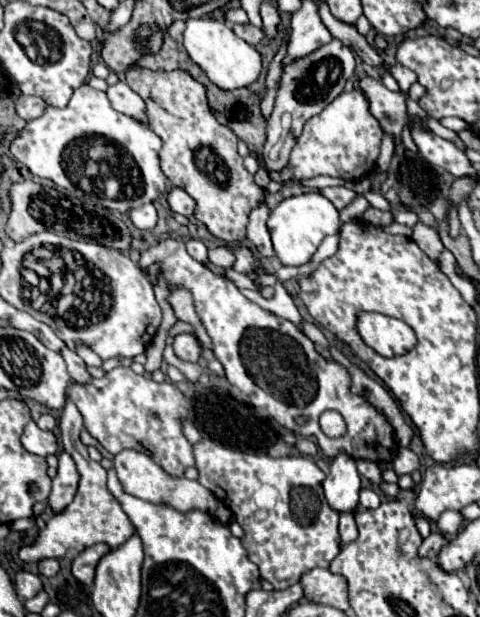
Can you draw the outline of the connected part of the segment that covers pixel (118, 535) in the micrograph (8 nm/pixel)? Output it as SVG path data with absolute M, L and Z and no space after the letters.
M66 398L66 406L62 410L60 416L60 430L62 430L62 444L64 450L74 458L78 472L80 472L80 484L78 484L78 492L74 496L74 500L58 514L54 514L46 526L38 532L36 540L30 544L24 544L18 550L18 560L24 564L30 562L40 562L44 558L64 558L70 550L74 552L82 552L94 544L108 544L110 548L116 548L120 544L124 544L136 530L132 526L132 522L128 520L128 516L124 514L124 510L120 508L120 504L112 498L112 494L106 488L106 470L100 466L100 462L90 460L88 456L88 448L80 442L80 432L84 428L84 422L80 418L80 412L76 408L76 404Z

